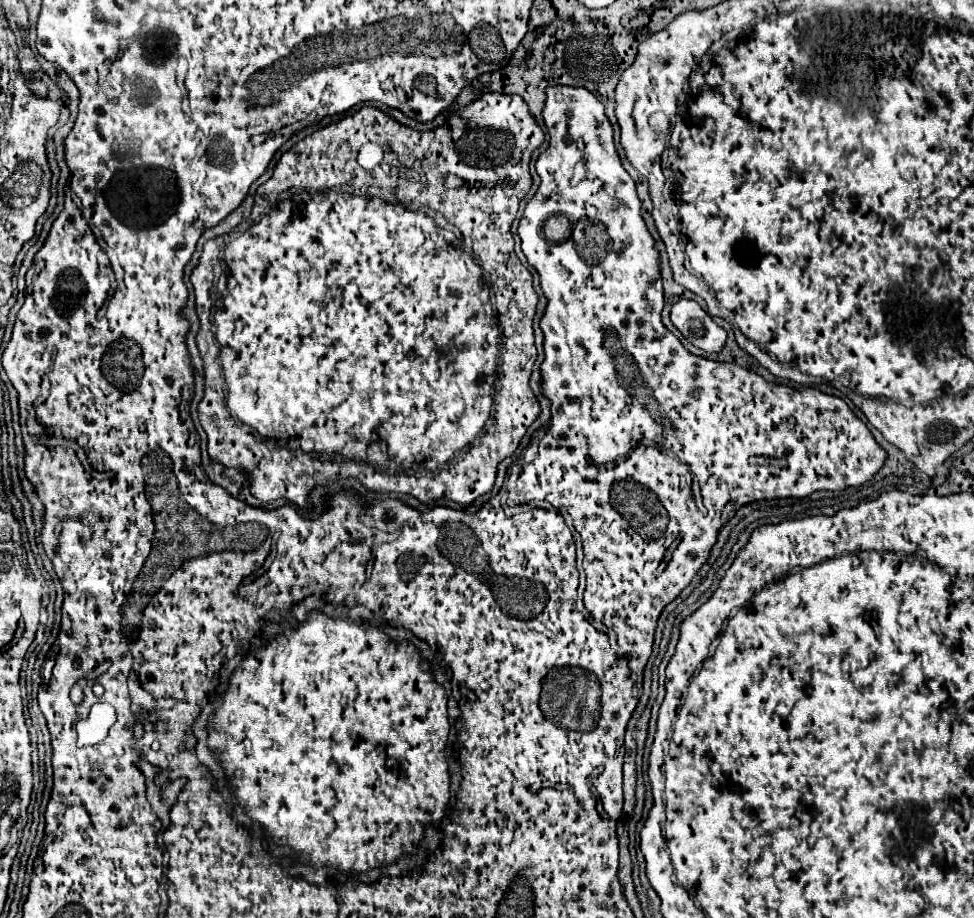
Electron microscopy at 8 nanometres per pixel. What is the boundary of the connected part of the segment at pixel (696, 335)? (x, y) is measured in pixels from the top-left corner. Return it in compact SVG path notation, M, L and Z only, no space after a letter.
M694 300L676 302L670 320L692 346L704 352L720 352L726 342L726 330L720 328Z

